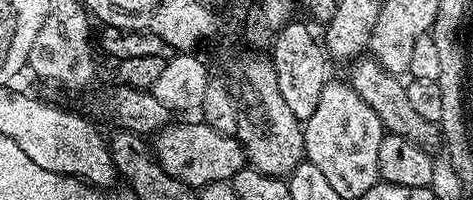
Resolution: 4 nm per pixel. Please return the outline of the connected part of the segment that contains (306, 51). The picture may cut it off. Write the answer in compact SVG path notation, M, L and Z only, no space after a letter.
M291 20L273 35L274 54L272 61L276 72L276 84L280 84L280 96L284 96L284 104L296 116L299 122L305 124L316 110L320 100L320 92L328 80L326 62L328 55L323 43L299 20Z

